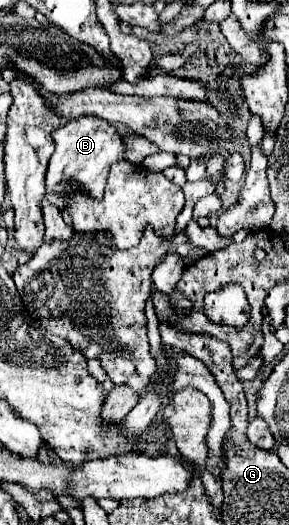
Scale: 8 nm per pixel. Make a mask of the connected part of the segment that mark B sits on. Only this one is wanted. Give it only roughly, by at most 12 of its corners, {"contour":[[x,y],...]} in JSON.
{"contour":[[88,115],[52,133],[46,199],[68,177],[100,199],[124,137]]}

